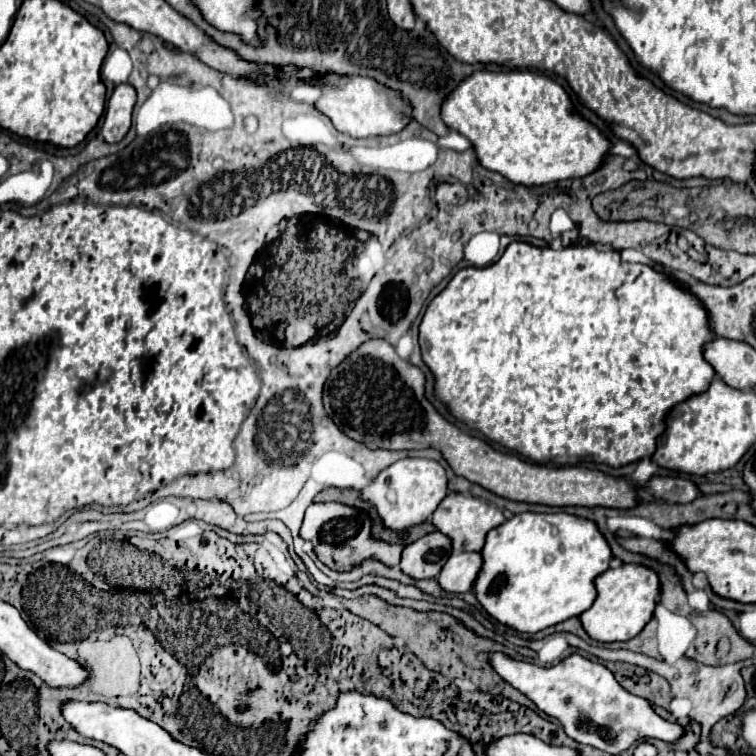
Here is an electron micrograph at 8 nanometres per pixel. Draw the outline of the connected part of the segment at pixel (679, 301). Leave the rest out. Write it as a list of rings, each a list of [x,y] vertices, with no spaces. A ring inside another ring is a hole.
[[[513,241],[505,253],[501,255],[499,261],[487,265],[487,267],[467,267],[467,269],[461,269],[453,279],[451,283],[445,287],[443,293],[439,293],[431,305],[427,307],[425,311],[425,317],[421,321],[421,327],[419,327],[419,343],[421,343],[421,351],[423,351],[423,361],[427,363],[427,367],[433,371],[435,375],[435,387],[437,387],[437,395],[441,401],[445,401],[451,409],[451,413],[461,419],[463,423],[467,423],[469,427],[475,427],[475,429],[481,429],[483,435],[487,435],[489,439],[537,461],[537,463],[551,463],[551,465],[579,465],[579,463],[607,463],[611,467],[623,467],[623,465],[629,465],[629,463],[635,463],[635,461],[641,461],[643,457],[651,457],[655,453],[655,447],[657,447],[657,437],[665,431],[665,417],[669,415],[669,411],[683,403],[685,399],[689,399],[691,395],[699,395],[703,391],[709,389],[713,377],[715,377],[715,371],[713,367],[705,361],[703,357],[703,345],[709,343],[711,339],[715,337],[713,329],[709,327],[709,311],[705,309],[705,305],[685,287],[677,285],[675,279],[665,273],[663,269],[655,269],[651,265],[645,265],[645,263],[627,263],[621,259],[621,253],[615,251],[615,249],[609,249],[609,251],[599,251],[595,249],[593,245],[585,245],[585,247],[575,247],[575,245],[569,245],[569,247],[563,247],[563,249],[551,249],[551,247],[535,247],[531,243],[523,243],[523,241]]]

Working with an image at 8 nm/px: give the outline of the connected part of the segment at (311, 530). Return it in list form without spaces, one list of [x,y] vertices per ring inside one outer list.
[[[313,503],[307,511],[305,511],[305,519],[301,525],[301,537],[305,541],[311,541],[315,547],[317,557],[331,569],[337,571],[349,571],[355,563],[373,557],[383,561],[389,567],[397,567],[401,561],[401,551],[403,545],[399,543],[387,543],[381,539],[373,539],[371,537],[371,527],[373,521],[369,517],[367,511],[361,511],[357,507],[351,505],[343,505],[343,503]]]

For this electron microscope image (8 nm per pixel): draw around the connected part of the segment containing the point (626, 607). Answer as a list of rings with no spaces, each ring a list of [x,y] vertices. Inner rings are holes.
[[[621,565],[615,569],[607,569],[595,579],[597,585],[597,599],[591,609],[581,615],[583,627],[591,639],[601,643],[615,643],[615,641],[629,641],[641,633],[641,629],[653,617],[655,605],[659,601],[661,583],[659,575],[643,565]]]

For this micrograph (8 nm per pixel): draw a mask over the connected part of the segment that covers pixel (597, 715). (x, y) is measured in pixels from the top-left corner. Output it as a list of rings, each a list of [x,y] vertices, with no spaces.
[[[501,651],[485,653],[485,657],[491,667],[501,675],[501,679],[527,695],[543,713],[557,719],[563,725],[565,733],[577,743],[593,745],[601,751],[617,755],[645,737],[655,737],[671,745],[685,733],[681,725],[661,719],[653,711],[649,701],[625,691],[607,667],[581,655],[571,655],[553,667],[539,667],[527,661],[515,661]]]

